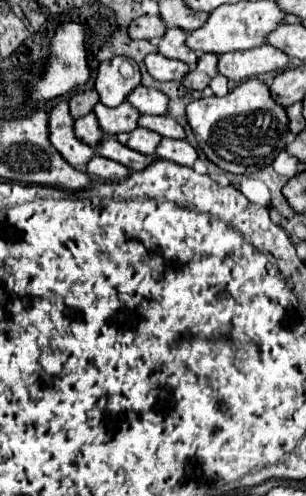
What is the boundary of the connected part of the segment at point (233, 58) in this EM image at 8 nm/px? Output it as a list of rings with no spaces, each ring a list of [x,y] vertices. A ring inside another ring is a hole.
[[[264,44],[260,48],[244,52],[228,52],[220,56],[218,70],[228,80],[246,80],[264,72],[284,70],[288,62],[290,58],[282,50],[276,50],[272,44]]]

